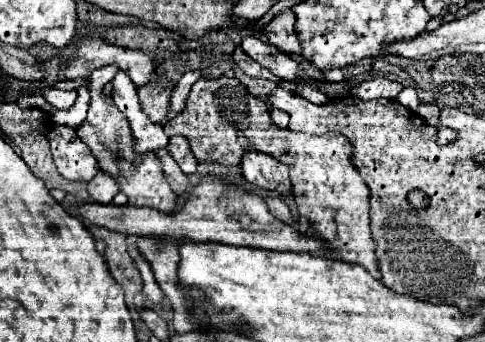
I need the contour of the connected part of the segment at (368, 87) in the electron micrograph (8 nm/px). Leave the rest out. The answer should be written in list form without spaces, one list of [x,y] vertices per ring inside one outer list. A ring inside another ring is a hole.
[[[381,75],[377,77],[367,77],[357,89],[353,89],[353,95],[361,97],[361,99],[377,99],[377,97],[385,97],[385,99],[397,99],[397,95],[403,91],[403,85],[397,81],[389,81]]]

